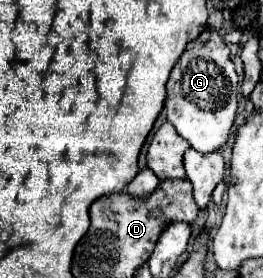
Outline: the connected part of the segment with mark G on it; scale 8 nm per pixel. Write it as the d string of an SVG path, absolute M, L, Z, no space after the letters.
M208 28L196 40L188 42L184 54L170 72L166 90L166 118L176 132L198 152L220 150L230 136L236 116L238 76L230 60L230 50L216 30Z

